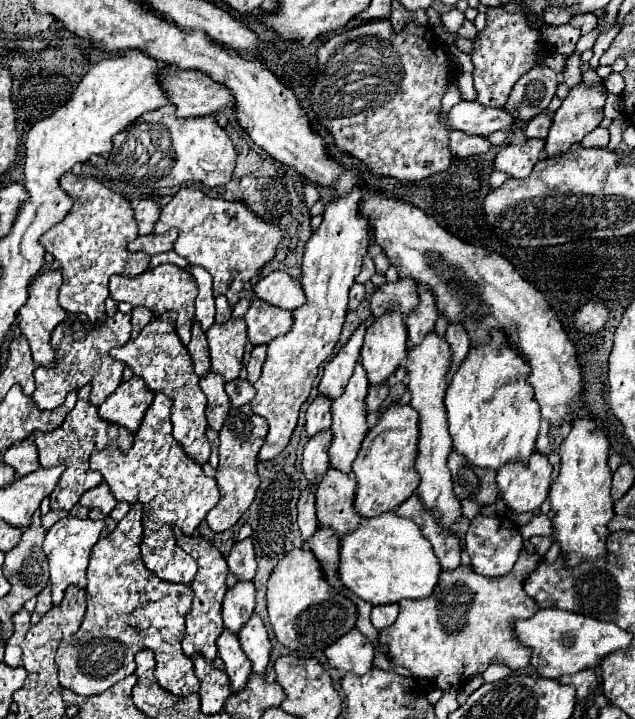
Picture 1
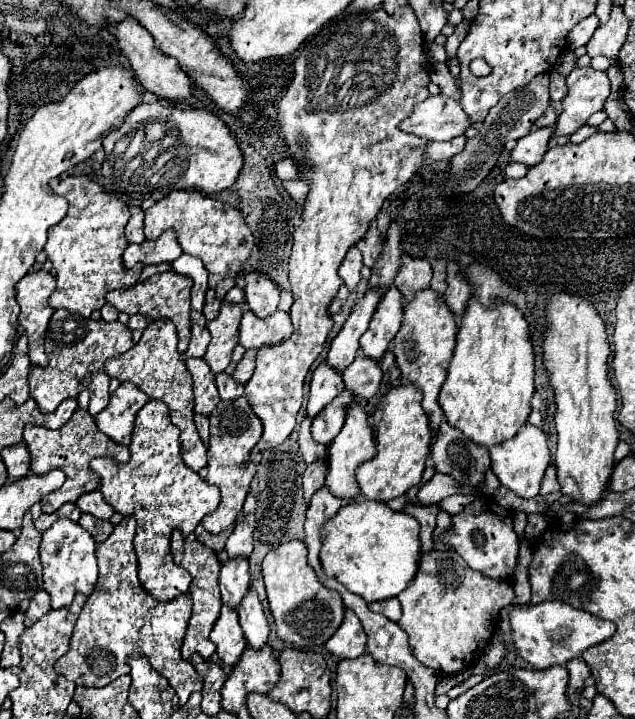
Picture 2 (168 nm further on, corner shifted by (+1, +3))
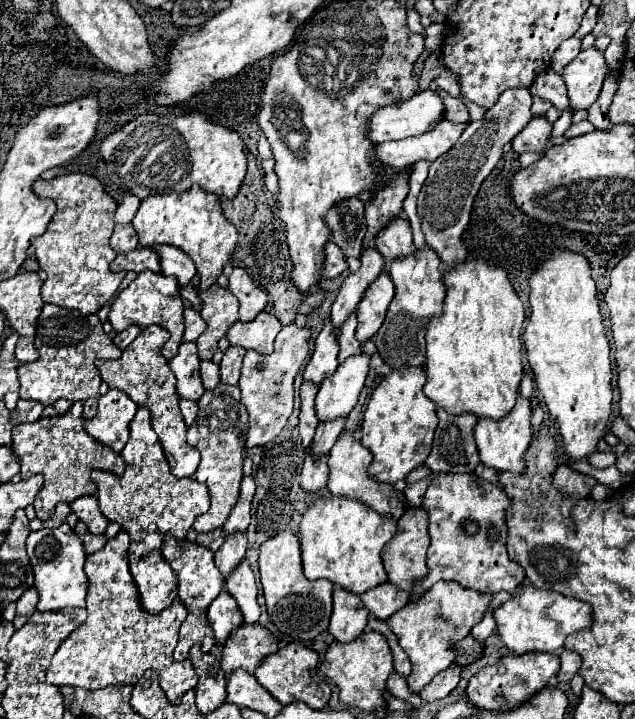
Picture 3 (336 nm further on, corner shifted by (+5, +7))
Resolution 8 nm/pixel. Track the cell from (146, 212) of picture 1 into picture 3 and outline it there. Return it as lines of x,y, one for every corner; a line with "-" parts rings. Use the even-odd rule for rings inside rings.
130,223
116,225
116,229
110,237
110,247
116,253
126,253
126,251
132,251
138,247
138,237
136,237
136,231
132,229

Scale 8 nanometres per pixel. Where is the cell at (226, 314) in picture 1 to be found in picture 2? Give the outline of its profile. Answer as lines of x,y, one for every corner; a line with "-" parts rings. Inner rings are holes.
208,289
208,293
206,293
204,317
206,317
206,319
214,319
214,317
218,315
218,309
220,309
220,305
222,305
222,301
218,301
218,299
216,299
216,295
214,295
214,291
212,291
212,289

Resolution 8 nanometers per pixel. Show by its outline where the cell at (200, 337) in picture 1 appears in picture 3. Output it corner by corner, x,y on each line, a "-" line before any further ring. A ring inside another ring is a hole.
184,301
184,319
186,319
184,341
196,341
200,333
206,329
206,321
200,317
198,311
192,309
192,305
188,305
188,301

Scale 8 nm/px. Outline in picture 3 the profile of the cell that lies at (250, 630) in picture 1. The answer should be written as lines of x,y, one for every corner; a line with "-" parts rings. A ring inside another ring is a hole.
242,559
242,563
228,575
226,589
236,599
238,607
244,615
244,623
250,623
250,625
258,623
258,617
260,617
260,607
256,601
258,589
256,589
254,573
246,559

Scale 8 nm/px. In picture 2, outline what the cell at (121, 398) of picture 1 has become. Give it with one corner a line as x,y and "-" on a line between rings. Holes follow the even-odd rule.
122,383
110,397
110,403
106,409
102,409
96,415
98,429
108,435
112,441
128,445
130,435
134,429
136,413
148,403
150,397
136,389
136,385

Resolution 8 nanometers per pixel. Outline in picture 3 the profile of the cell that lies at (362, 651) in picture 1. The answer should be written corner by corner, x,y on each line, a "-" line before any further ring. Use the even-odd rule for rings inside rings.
334,587
334,611
328,627
332,637
336,641
350,643
364,631
366,621
368,613
360,595
354,595
342,587

